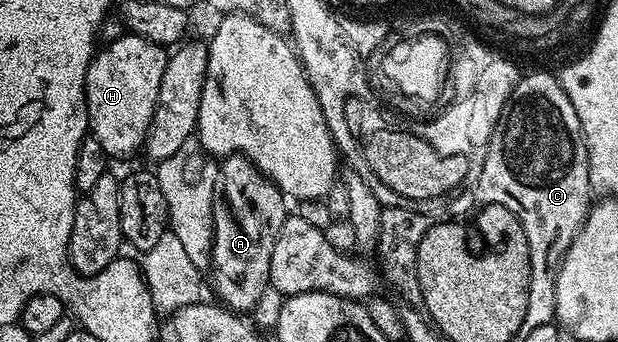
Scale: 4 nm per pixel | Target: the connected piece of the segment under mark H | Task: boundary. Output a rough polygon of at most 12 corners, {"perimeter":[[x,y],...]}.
{"perimeter":[[128,32],[86,77],[89,133],[143,149],[167,51]]}

